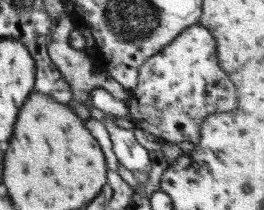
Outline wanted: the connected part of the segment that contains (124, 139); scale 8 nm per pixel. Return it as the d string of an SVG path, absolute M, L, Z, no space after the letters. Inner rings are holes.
M107 113L101 122L106 128L108 139L111 141L112 154L116 158L117 164L128 171L148 172L152 165L148 158L148 151L136 141L131 130L116 126L114 120L115 115Z

